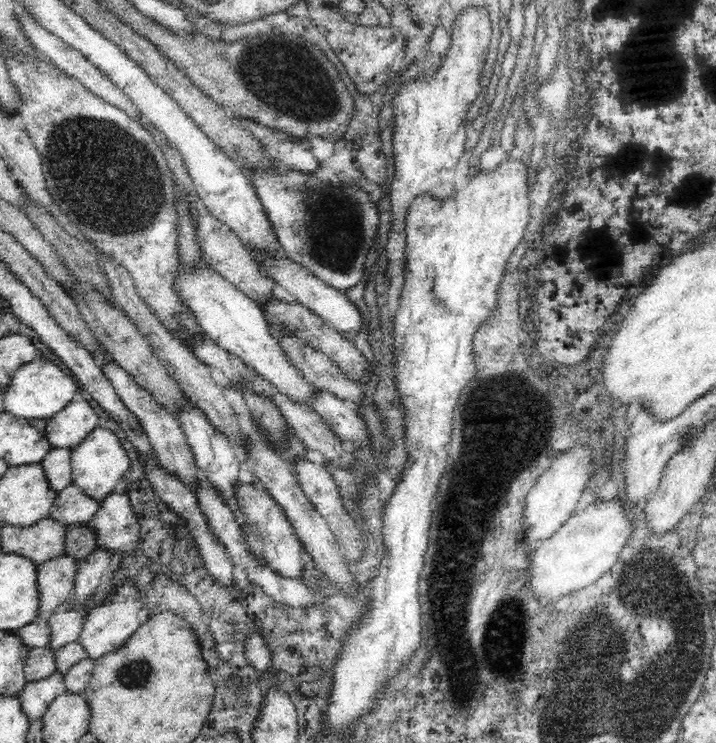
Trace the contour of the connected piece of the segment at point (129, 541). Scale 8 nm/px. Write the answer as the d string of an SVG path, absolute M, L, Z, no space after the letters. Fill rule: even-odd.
M112 492L106 496L90 525L96 530L97 548L105 548L112 555L123 552L123 558L134 556L141 526L128 495Z

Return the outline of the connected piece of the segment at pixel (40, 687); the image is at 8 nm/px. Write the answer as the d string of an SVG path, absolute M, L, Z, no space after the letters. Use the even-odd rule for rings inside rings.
M58 671L38 682L27 682L19 694L21 707L28 720L41 719L56 696L66 693L64 675Z

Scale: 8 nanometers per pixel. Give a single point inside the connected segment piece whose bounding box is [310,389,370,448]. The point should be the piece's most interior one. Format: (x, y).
(342, 416)

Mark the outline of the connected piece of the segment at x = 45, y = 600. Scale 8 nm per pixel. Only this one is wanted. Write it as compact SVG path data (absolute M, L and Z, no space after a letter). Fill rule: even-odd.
M62 554L37 565L40 619L49 619L60 604L70 600L78 564L76 557Z

